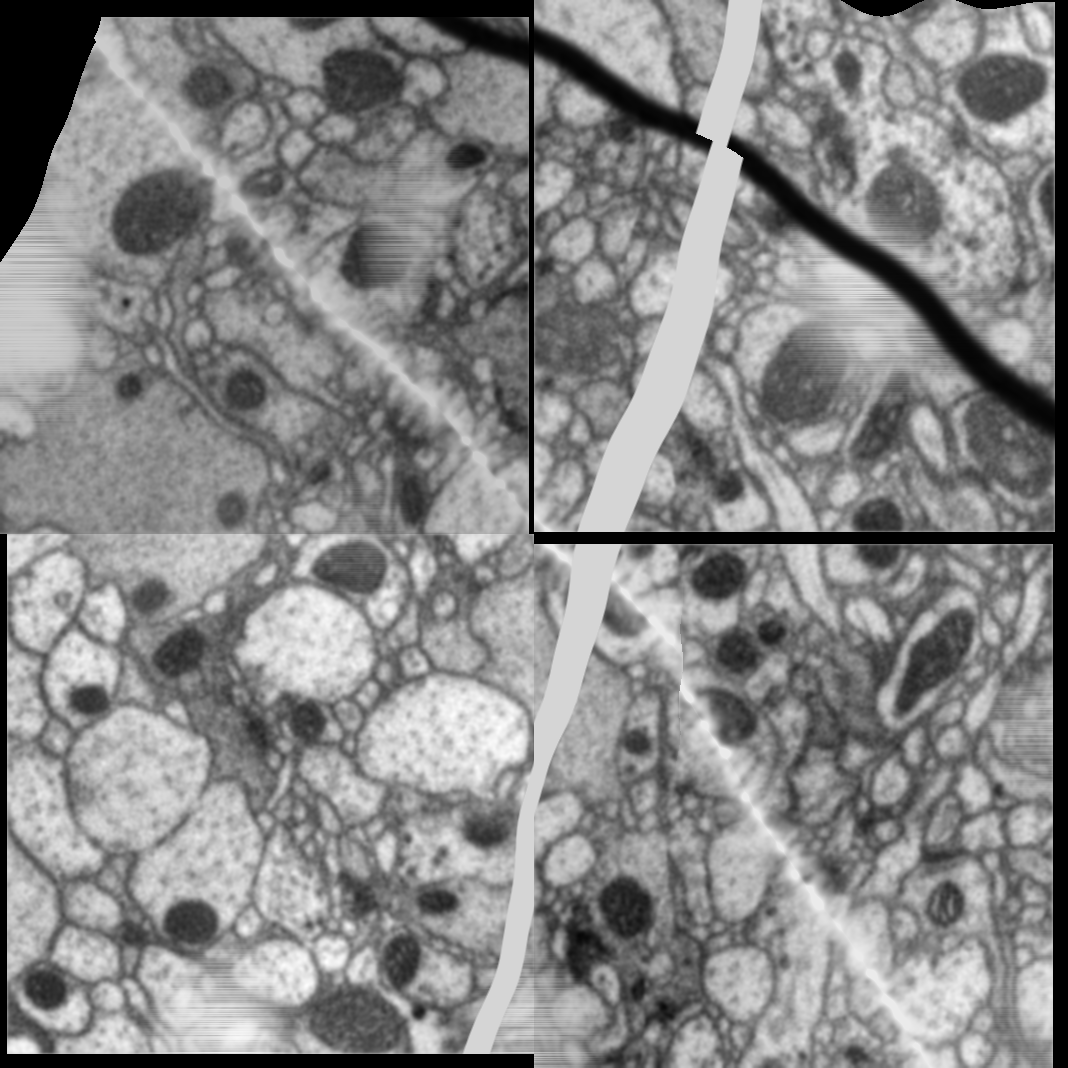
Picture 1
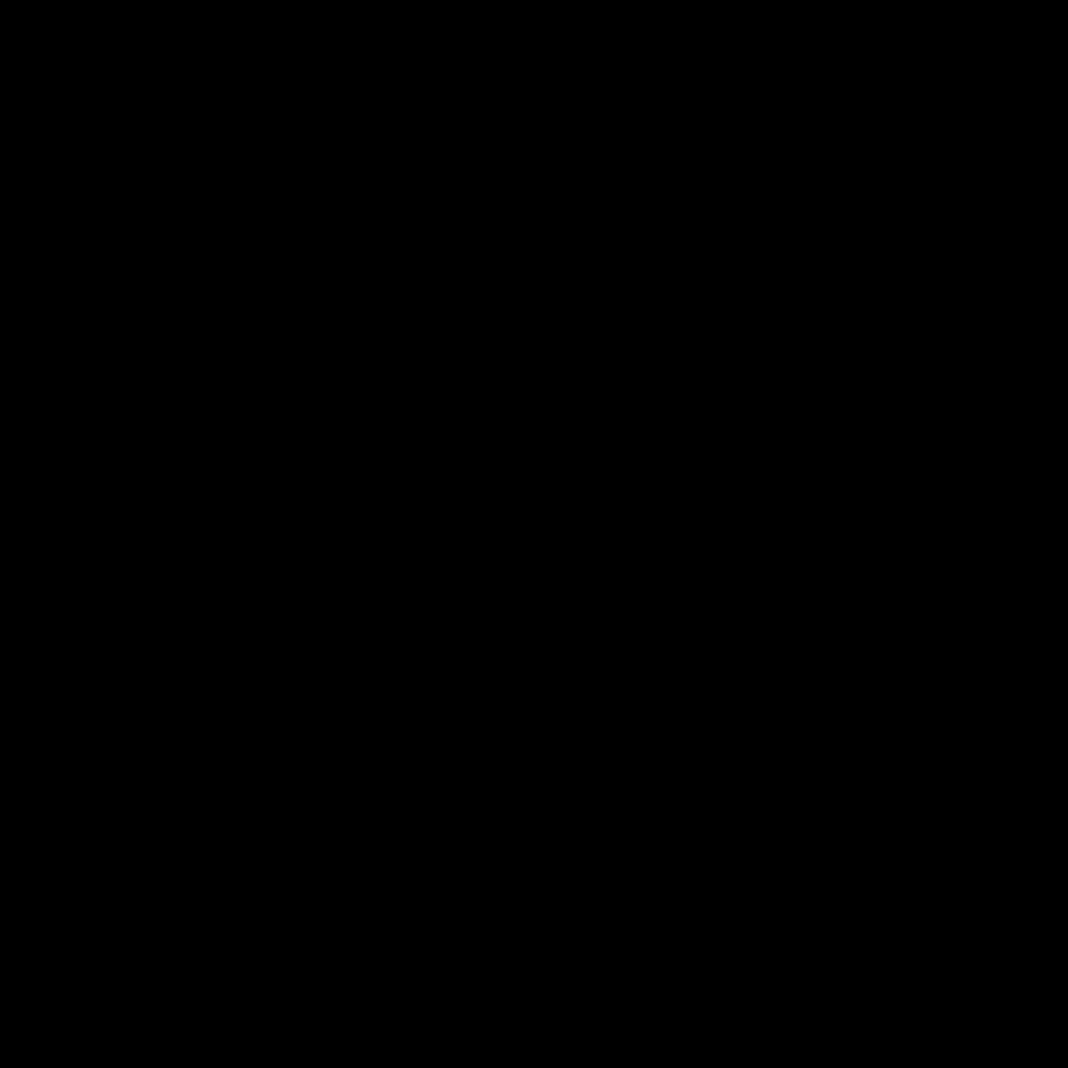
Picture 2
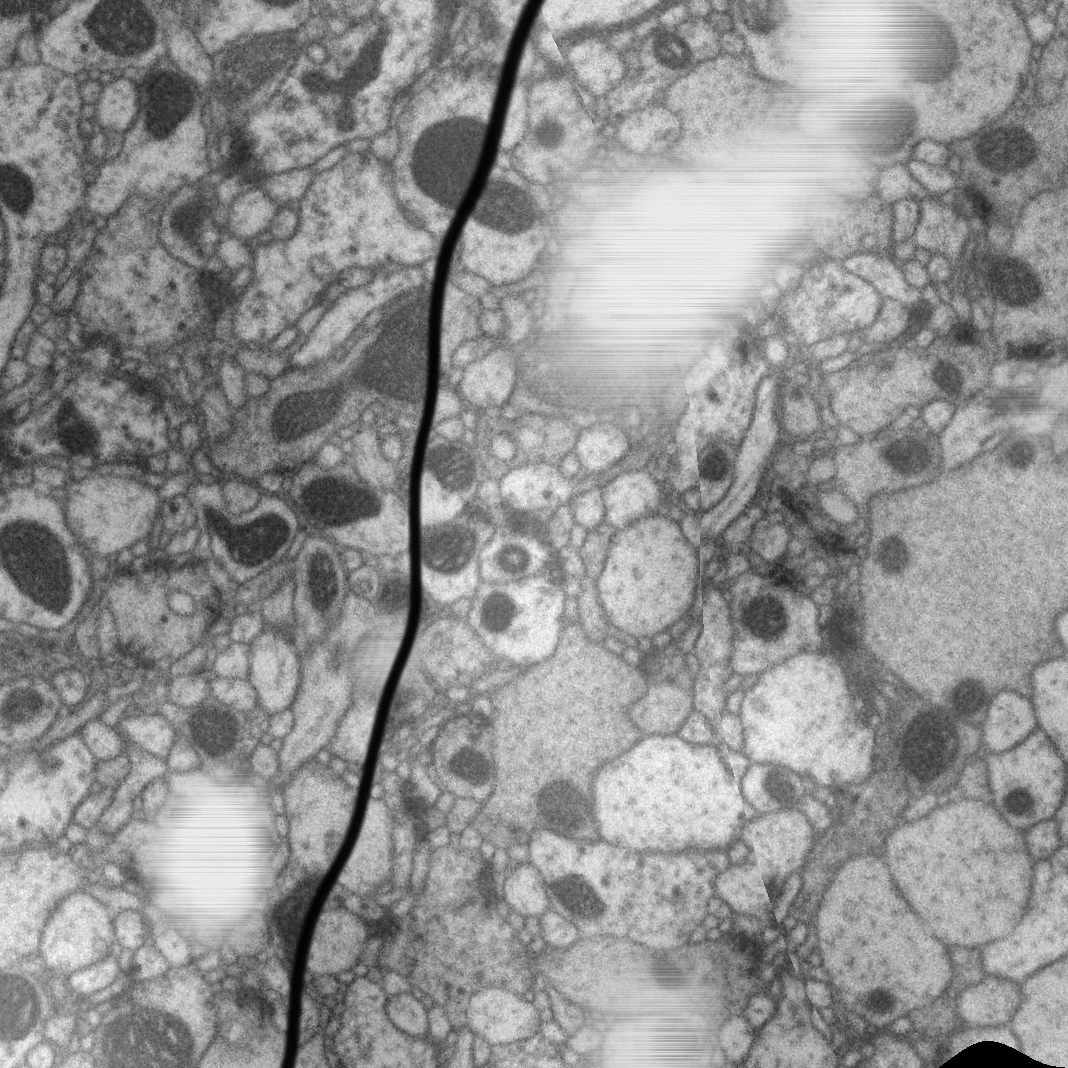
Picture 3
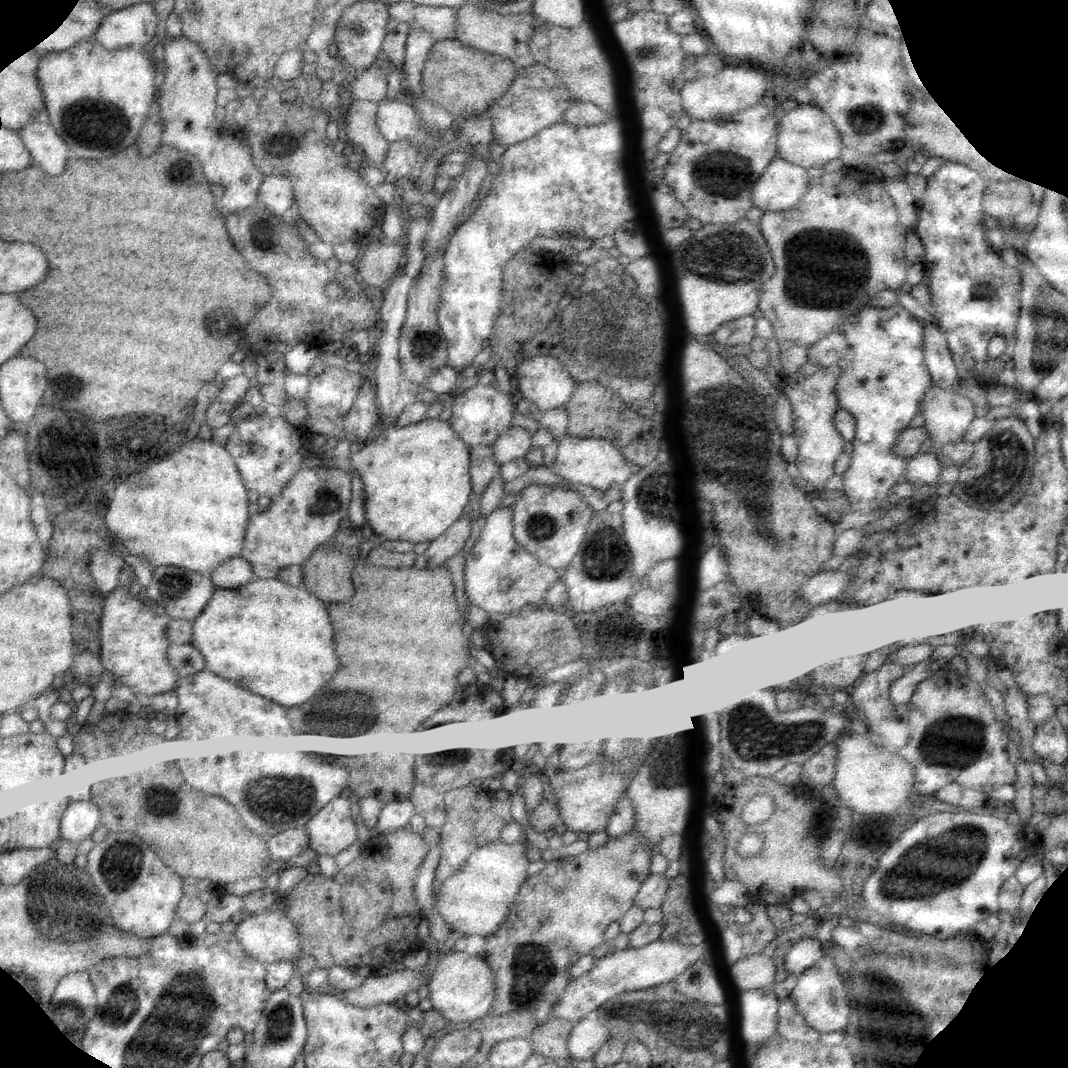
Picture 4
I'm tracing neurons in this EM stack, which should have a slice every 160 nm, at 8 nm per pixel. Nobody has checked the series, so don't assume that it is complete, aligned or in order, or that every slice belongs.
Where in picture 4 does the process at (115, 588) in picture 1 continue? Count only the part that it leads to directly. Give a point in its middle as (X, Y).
(20, 381)

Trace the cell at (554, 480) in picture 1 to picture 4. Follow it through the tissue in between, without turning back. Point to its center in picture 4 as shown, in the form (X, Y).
(512, 444)

